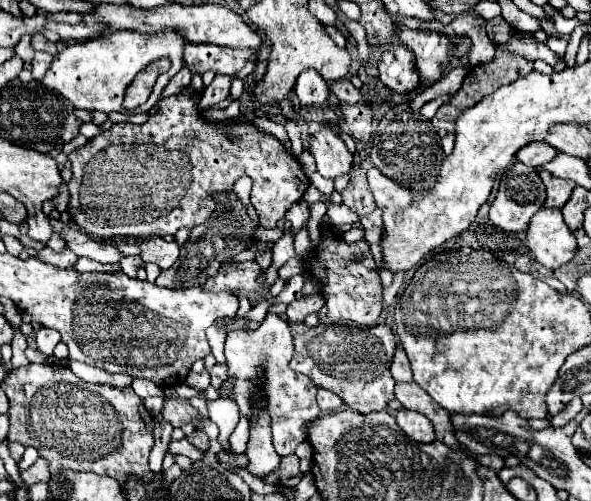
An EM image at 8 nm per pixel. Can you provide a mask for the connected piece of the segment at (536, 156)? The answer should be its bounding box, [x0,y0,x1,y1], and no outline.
[516,141,558,167]

